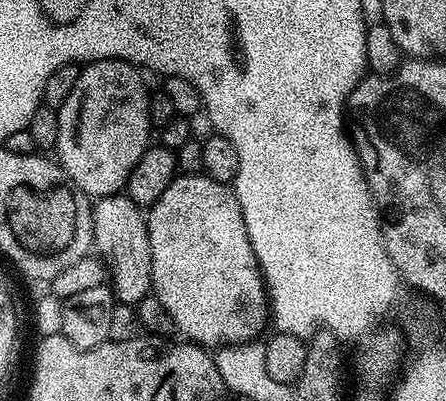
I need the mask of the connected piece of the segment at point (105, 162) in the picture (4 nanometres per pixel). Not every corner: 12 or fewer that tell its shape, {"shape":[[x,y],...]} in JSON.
{"shape":[[120,57],[81,67],[55,159],[116,195],[151,146],[150,92]]}

